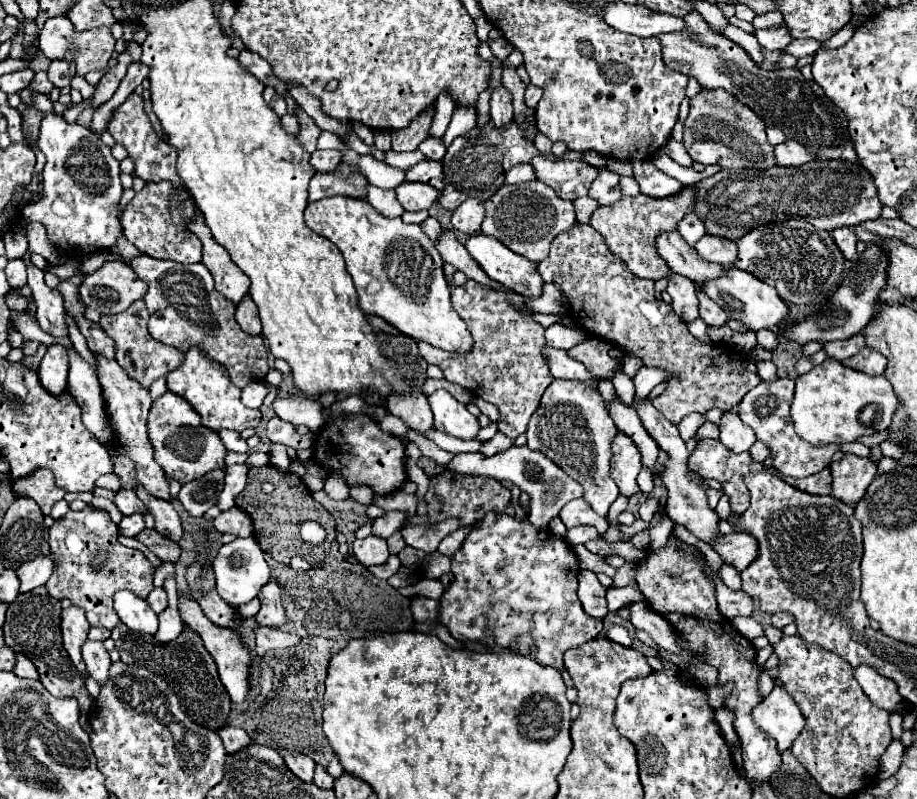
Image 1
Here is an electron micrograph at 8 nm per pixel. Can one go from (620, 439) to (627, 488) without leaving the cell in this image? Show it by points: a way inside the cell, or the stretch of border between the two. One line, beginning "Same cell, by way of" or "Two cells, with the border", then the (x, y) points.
Same cell, by way of (627, 483)

